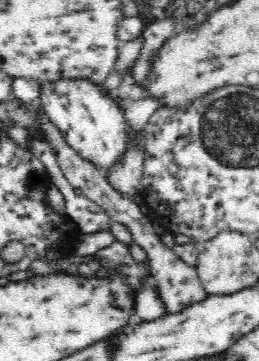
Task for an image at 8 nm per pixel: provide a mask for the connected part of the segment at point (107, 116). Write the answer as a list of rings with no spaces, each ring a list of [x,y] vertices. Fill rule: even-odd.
[[[60,78],[40,83],[41,92],[37,100],[49,120],[61,131],[71,148],[107,175],[110,166],[125,152],[128,143],[128,124],[121,105],[105,91],[103,84],[86,78]]]

